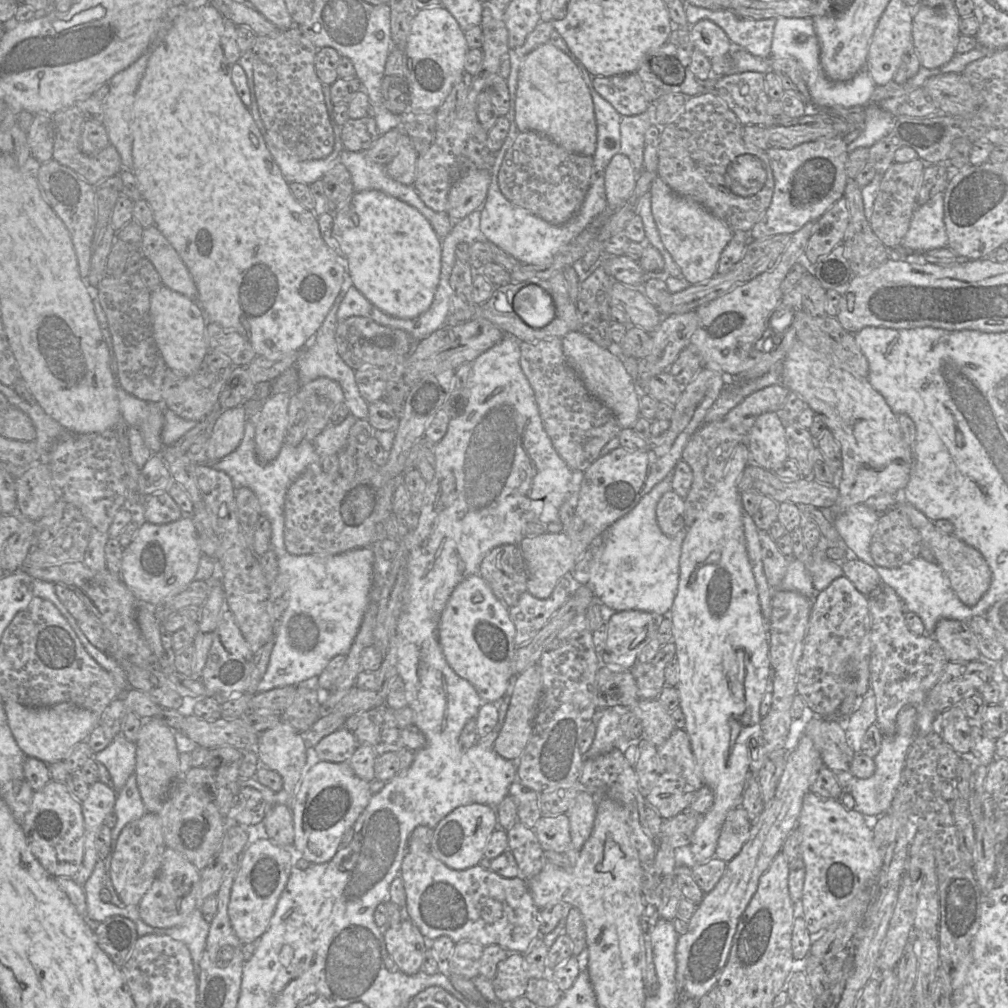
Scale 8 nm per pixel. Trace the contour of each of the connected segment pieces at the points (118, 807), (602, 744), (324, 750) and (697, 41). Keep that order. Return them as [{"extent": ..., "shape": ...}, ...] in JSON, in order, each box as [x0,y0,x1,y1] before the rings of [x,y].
[{"extent":[110,773,147,862],"shape":[[[136,773],[129,776],[122,789],[117,793],[114,811],[117,815],[117,823],[111,830],[110,848],[113,848],[111,862],[122,829],[128,823],[140,819],[147,812],[137,785]]]},{"extent":[584,706,624,758],"shape":[[[622,706],[601,708],[600,719],[596,724],[596,733],[589,750],[584,754],[585,758],[594,758],[610,752],[624,741],[620,719],[623,712]]]},{"extent":[315,726,359,762],"shape":[[[345,726],[322,738],[315,746],[320,760],[349,762],[359,743],[355,735]]]},{"extent":[690,20,732,60],"shape":[[[700,20],[691,25],[690,37],[694,49],[710,60],[729,53],[732,46],[726,33],[710,20]]]}]

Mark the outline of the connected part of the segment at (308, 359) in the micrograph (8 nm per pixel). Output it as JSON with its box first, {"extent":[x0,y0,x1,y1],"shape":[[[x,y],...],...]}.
{"extent":[270,271,368,419],"shape":[[[345,271],[341,290],[321,327],[318,329],[310,343],[302,349],[295,364],[286,369],[282,374],[280,374],[270,383],[270,394],[280,392],[293,394],[299,389],[300,386],[309,383],[316,378],[326,377],[336,381],[341,386],[344,395],[344,403],[348,407],[351,415],[353,415],[357,419],[368,418],[368,403],[361,397],[359,393],[357,384],[355,382],[355,371],[351,369],[339,356],[335,342],[335,331],[338,323],[336,317],[338,307],[343,300],[346,292],[352,285],[352,279],[349,273]]]}

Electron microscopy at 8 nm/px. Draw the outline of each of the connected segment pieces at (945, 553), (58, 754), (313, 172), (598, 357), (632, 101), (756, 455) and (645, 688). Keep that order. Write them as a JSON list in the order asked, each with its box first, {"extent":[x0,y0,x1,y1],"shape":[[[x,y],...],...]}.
[{"extent":[897,499,991,606],"shape":[[[900,499],[897,506],[899,506],[900,511],[906,515],[911,525],[918,531],[922,543],[927,544],[932,550],[936,563],[939,564],[946,574],[950,586],[959,600],[967,606],[976,605],[987,592],[991,583],[991,570],[981,553],[955,535],[942,533],[936,528],[932,520],[913,505]]]},{"extent":[4,700,100,764],"shape":[[[5,700],[4,710],[11,732],[25,755],[47,764],[63,761],[73,747],[85,741],[100,724],[100,715],[71,702],[30,707],[13,700]]]},{"extent":[238,51,344,185],"shape":[[[247,51],[241,54],[240,59],[238,61],[240,66],[243,68],[243,70],[246,73],[247,77],[247,84],[249,87],[249,92],[250,92],[250,99],[251,99],[251,104],[249,106],[249,112],[251,113],[257,128],[259,129],[263,140],[267,146],[267,149],[271,153],[272,157],[274,158],[275,162],[280,168],[280,171],[282,173],[282,176],[286,180],[286,182],[300,182],[304,183],[307,185],[312,184],[318,179],[322,179],[322,177],[325,175],[327,171],[329,171],[337,162],[339,162],[340,159],[340,153],[344,149],[342,141],[341,141],[341,126],[336,124],[333,116],[333,104],[331,101],[331,95],[330,95],[330,87],[331,85],[329,84],[324,84],[322,85],[322,90],[324,94],[324,101],[327,109],[327,113],[329,115],[330,123],[333,129],[334,133],[334,148],[333,151],[325,158],[318,159],[318,160],[309,160],[309,161],[299,161],[296,158],[291,157],[288,155],[285,151],[279,149],[277,146],[275,146],[264,126],[264,123],[260,117],[259,110],[258,110],[258,105],[257,105],[257,100],[256,100],[256,95],[255,95],[255,89],[254,89],[254,78],[253,78],[253,54],[251,51]]]},{"extent":[562,330,641,429],"shape":[[[580,330],[567,333],[562,338],[562,346],[568,363],[581,377],[588,392],[614,413],[622,429],[633,428],[640,417],[639,402],[641,393],[621,360],[608,349],[597,345]]]},{"extent":[592,72,650,116],"shape":[[[636,72],[614,76],[594,76],[592,84],[596,92],[621,116],[641,114],[650,105],[643,83]]]},{"extent":[747,412,788,471],"shape":[[[776,412],[757,417],[747,433],[751,463],[773,471],[788,459],[785,427]]]},{"extent":[629,641,676,699],"shape":[[[672,641],[664,644],[656,656],[647,663],[636,662],[629,670],[633,675],[639,699],[655,699],[665,686],[665,668],[675,657],[676,646]]]}]

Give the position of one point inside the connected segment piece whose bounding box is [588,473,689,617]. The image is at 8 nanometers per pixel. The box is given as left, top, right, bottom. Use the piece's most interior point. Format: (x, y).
(635, 566)

